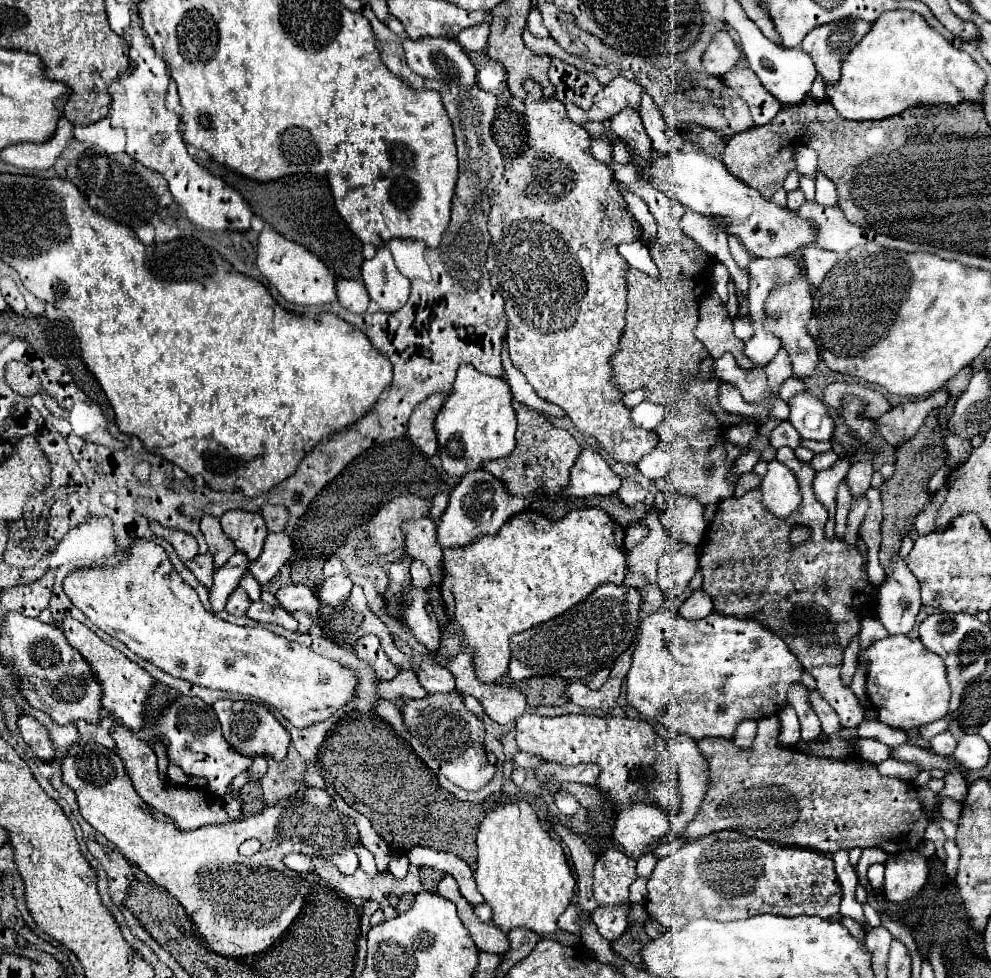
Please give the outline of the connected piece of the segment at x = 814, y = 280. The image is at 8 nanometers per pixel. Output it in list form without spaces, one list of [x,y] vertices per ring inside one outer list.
[[[806,246],[800,250],[802,256],[802,264],[808,276],[808,282],[812,286],[818,286],[824,276],[828,274],[828,270],[838,262],[838,254],[824,250],[824,248],[816,248],[816,246]]]

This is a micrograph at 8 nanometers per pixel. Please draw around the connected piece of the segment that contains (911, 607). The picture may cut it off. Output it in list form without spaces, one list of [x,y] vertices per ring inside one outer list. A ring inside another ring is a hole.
[[[900,554],[890,558],[890,570],[878,592],[876,616],[888,634],[908,634],[914,628],[920,610],[918,580]]]

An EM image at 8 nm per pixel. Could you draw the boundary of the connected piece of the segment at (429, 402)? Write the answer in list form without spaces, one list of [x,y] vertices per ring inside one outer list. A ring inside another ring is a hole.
[[[430,396],[420,406],[414,408],[410,422],[408,422],[408,440],[424,454],[424,458],[430,458],[438,452],[436,434],[434,434],[434,420],[440,412],[446,396]]]

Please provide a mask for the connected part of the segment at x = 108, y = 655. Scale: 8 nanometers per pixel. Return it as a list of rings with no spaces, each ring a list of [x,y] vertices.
[[[64,618],[60,624],[60,630],[64,632],[68,644],[72,648],[76,648],[84,660],[88,660],[100,688],[102,688],[102,706],[110,712],[116,714],[116,718],[120,718],[126,726],[130,726],[132,730],[140,730],[142,728],[142,720],[144,720],[144,702],[154,686],[154,678],[140,668],[138,664],[130,662],[120,650],[112,648],[110,644],[106,644],[104,640],[100,640],[88,626],[84,626],[82,622],[74,620],[74,618]]]

